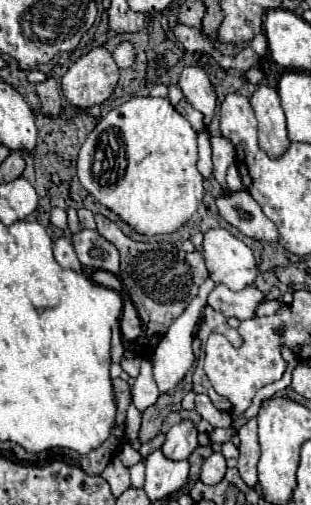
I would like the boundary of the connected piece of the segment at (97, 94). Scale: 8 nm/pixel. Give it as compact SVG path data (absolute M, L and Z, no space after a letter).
M95 47L79 57L63 75L61 89L75 107L101 105L119 81L119 67L105 47Z

